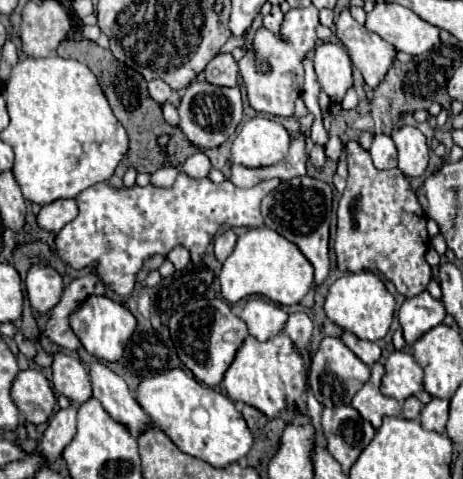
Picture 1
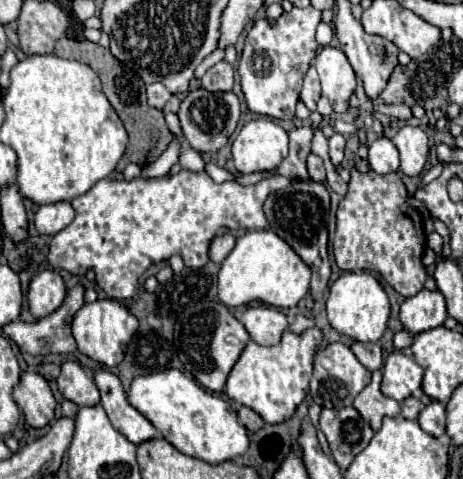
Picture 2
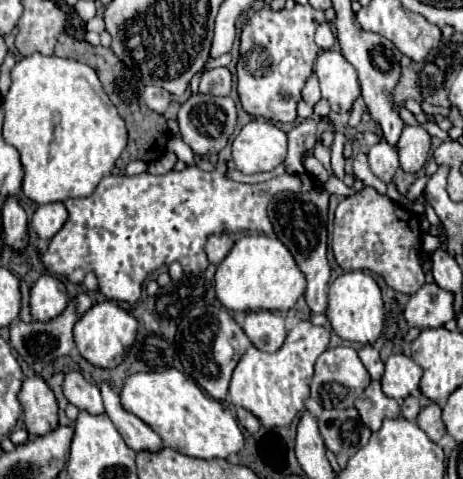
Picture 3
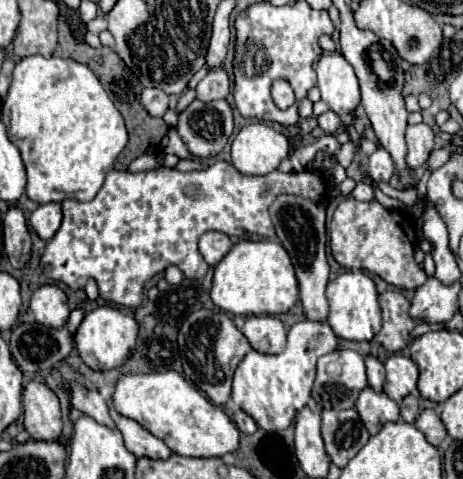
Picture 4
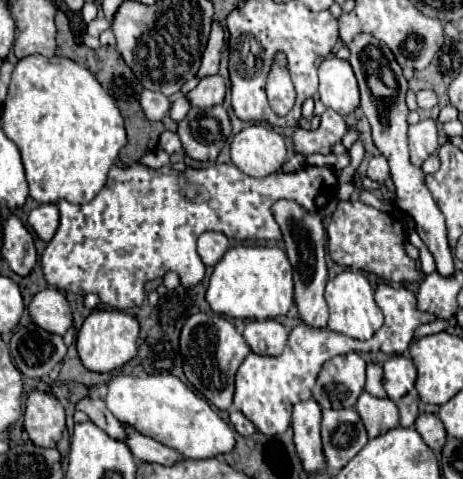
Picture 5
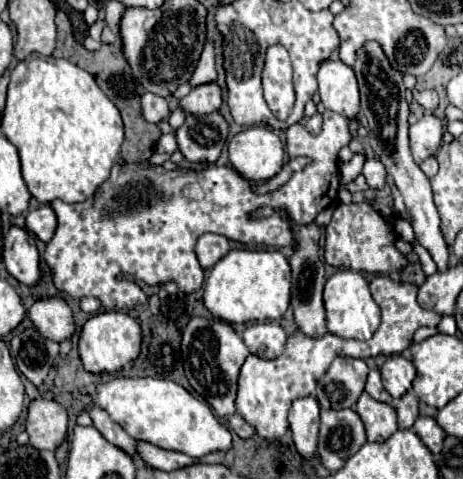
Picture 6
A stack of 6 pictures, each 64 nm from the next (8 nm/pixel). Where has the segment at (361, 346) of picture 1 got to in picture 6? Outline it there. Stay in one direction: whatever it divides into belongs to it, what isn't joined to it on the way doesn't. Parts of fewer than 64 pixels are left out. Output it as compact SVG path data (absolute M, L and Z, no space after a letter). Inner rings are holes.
M370 370L368 374L368 382L366 382L366 392L380 402L392 404L392 396L382 388L382 380L380 380L380 370Z

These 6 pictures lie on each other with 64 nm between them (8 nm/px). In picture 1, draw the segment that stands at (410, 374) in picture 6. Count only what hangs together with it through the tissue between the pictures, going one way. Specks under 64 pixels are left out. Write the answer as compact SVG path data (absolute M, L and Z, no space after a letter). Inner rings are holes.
M396 350L386 360L386 374L382 378L382 392L388 398L404 402L422 390L422 366L406 350Z

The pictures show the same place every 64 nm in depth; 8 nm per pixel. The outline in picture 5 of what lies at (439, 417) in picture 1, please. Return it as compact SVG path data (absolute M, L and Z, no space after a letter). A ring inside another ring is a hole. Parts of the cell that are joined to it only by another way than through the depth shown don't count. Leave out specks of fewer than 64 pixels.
M424 412L416 418L414 428L420 432L420 436L424 438L424 442L434 450L440 452L440 448L446 444L446 430L442 420L436 414Z

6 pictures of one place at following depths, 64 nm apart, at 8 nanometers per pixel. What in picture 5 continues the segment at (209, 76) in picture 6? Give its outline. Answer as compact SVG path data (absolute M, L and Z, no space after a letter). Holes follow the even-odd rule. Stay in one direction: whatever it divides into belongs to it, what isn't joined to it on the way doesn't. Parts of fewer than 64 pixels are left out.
M216 20L214 26L212 26L212 32L210 32L210 40L208 40L208 46L204 50L204 56L202 56L202 66L198 70L198 76L204 78L204 76L212 76L218 72L218 64L220 64L220 52L222 52L222 46L224 46L224 26Z

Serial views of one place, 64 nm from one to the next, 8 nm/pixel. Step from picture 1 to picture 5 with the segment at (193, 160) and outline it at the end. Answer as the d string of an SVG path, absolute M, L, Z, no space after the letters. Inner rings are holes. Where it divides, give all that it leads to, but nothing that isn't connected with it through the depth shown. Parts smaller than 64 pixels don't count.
M166 130L162 136L160 136L160 148L162 150L166 150L168 154L184 154L184 148L182 148L182 142L180 142L180 138L178 138L178 134L176 132L170 132L170 130Z

